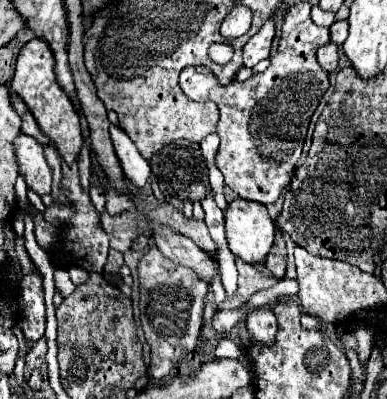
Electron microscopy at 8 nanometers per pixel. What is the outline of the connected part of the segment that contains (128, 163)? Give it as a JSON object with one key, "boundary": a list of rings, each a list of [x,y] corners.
{"boundary":[[[110,126],[110,138],[112,138],[114,152],[118,156],[126,182],[134,188],[142,188],[150,176],[150,166],[146,158],[142,158],[134,142],[126,136],[126,132],[120,126]]]}

